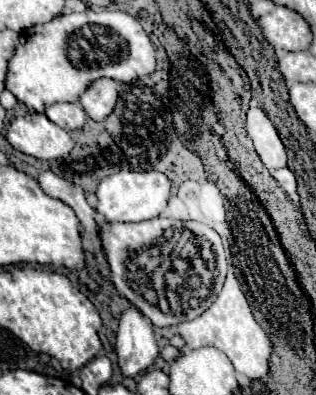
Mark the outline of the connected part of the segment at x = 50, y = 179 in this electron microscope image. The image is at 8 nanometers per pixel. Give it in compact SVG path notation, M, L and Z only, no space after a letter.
M41 171L39 177L37 177L41 189L49 195L49 197L55 197L63 203L67 203L75 215L79 217L81 225L83 225L83 233L91 233L91 235L97 235L97 223L95 223L95 217L97 217L97 211L93 207L89 207L89 203L85 201L85 195L83 195L83 189L61 179L59 175L55 175L53 171Z

